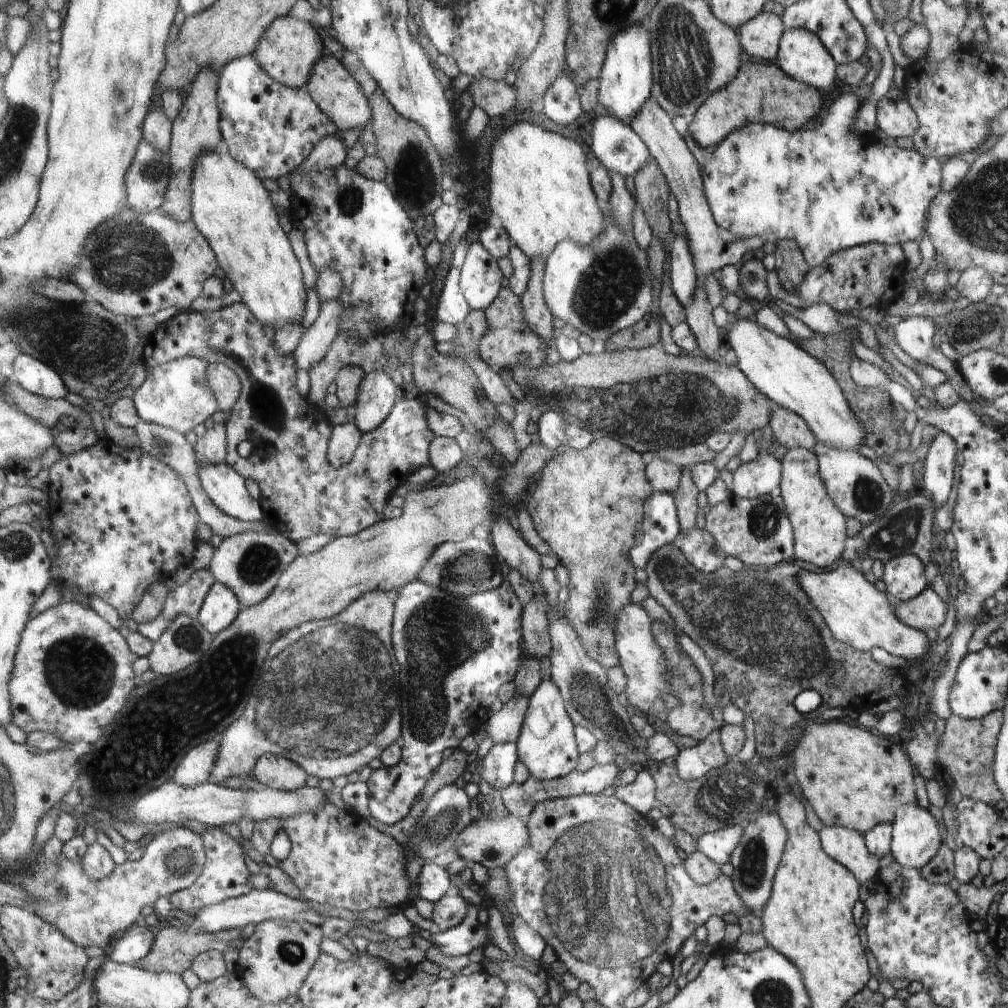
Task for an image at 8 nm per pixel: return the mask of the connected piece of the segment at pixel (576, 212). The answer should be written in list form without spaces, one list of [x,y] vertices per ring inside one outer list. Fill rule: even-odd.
[[[520,122],[506,130],[490,148],[492,148],[489,166],[492,190],[488,195],[490,209],[500,216],[512,244],[522,250],[530,260],[536,258],[544,260],[550,257],[556,246],[566,239],[588,245],[600,232],[604,232],[605,214],[600,212],[599,202],[596,202],[597,196],[594,196],[590,188],[586,156],[574,140],[548,132],[542,129],[540,124]]]

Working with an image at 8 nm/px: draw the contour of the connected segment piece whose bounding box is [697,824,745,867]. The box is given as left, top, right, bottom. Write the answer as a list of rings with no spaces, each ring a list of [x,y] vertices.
[[[740,824],[706,833],[697,840],[698,851],[721,867],[722,864],[732,861],[733,850],[740,844],[744,832],[744,825]]]

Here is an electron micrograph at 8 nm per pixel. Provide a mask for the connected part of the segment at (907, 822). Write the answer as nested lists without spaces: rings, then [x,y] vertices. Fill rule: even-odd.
[[[918,803],[900,806],[891,825],[891,853],[899,865],[922,868],[942,846],[938,822]]]

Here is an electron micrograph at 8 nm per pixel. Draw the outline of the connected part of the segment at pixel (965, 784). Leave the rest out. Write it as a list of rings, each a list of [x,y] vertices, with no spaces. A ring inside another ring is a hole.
[[[1000,709],[981,719],[963,719],[954,713],[946,719],[945,730],[936,749],[937,762],[946,768],[963,798],[978,800],[991,807],[1003,799],[993,777],[993,762],[996,760],[997,738],[1004,720],[1005,713]]]

